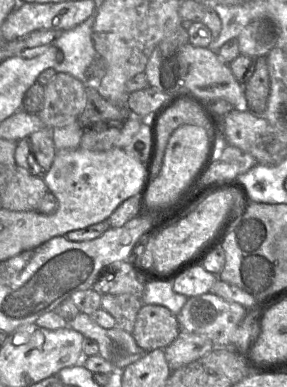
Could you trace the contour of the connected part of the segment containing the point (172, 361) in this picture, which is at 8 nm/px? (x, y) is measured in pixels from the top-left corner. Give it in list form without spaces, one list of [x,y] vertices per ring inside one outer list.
[[[181,331],[178,337],[164,348],[171,371],[187,365],[214,349],[214,343],[203,334]]]

